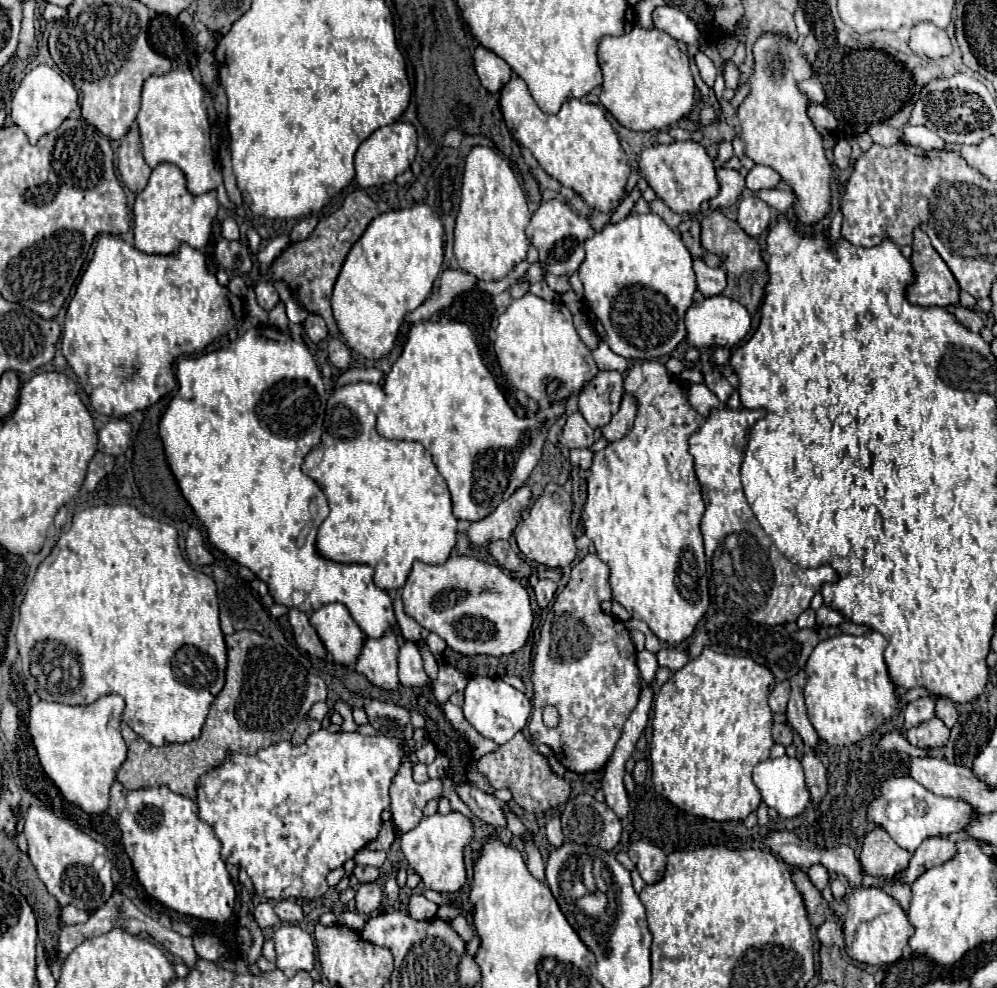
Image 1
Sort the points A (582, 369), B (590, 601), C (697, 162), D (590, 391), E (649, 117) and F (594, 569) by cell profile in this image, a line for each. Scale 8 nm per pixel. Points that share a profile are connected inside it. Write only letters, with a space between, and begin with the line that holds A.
A
B F
C
D
E

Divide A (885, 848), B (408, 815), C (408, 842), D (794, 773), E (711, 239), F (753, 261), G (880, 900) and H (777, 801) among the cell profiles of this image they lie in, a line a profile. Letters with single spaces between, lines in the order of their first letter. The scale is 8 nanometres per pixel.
A
B
C
D H
E F
G

